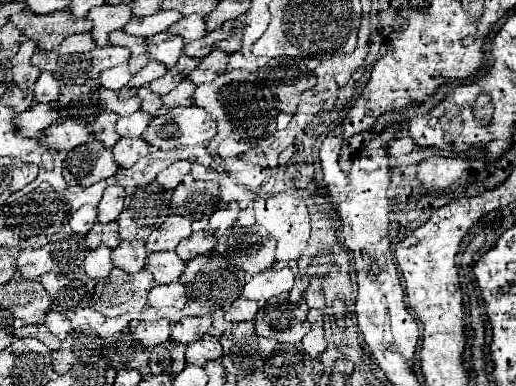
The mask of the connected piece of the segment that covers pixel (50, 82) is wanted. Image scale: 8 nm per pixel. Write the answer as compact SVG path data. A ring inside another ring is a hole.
M42 72L38 82L34 84L34 100L36 102L54 102L60 96L60 82L50 72Z

